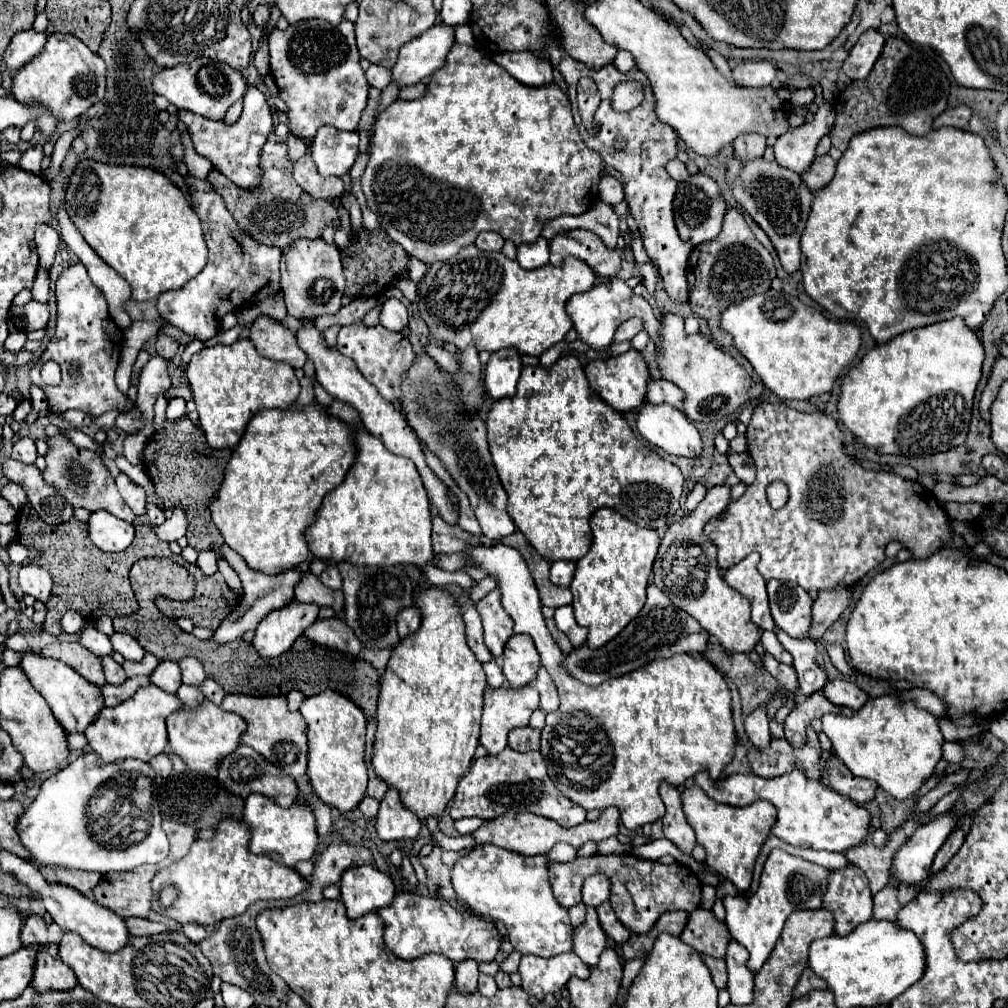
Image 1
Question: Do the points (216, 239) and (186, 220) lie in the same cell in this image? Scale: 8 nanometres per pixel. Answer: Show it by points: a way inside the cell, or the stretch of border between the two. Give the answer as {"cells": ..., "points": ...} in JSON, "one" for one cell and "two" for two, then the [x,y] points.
{"cells":"two","points":[[185,284],[192,280],[199,272],[203,271],[208,258],[208,248],[202,224],[197,214],[195,214],[192,205],[190,205],[187,194]]}

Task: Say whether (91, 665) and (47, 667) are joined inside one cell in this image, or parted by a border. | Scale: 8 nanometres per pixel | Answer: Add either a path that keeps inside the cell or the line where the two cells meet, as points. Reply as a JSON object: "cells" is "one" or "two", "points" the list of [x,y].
{"cells":"two","points":[[40,653],[47,658],[54,658],[55,660],[65,662],[65,664],[74,668],[77,674],[91,682],[91,684],[100,687]]}

